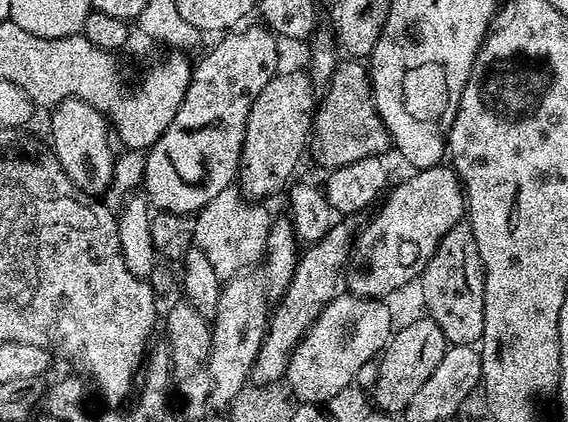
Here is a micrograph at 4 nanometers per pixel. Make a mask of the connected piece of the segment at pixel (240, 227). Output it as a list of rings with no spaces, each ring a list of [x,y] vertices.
[[[232,185],[222,190],[217,197],[195,215],[193,245],[205,254],[213,265],[214,272],[222,282],[226,282],[263,259],[267,238],[271,230],[272,214],[258,202],[248,200],[242,192]]]

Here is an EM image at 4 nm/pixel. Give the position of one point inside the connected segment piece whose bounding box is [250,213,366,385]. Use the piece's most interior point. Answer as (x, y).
(314, 283)

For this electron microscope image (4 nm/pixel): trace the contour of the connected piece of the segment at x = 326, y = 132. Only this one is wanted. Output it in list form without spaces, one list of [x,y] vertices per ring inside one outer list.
[[[356,58],[341,59],[323,89],[324,97],[321,100],[319,97],[318,103],[315,105],[310,137],[310,156],[313,156],[324,167],[324,170],[341,168],[350,162],[358,162],[362,158],[371,156],[383,157],[384,151],[390,148],[388,127],[382,122],[376,109],[376,103],[372,100],[372,77],[369,69],[365,65],[363,68],[360,64],[363,63]]]

